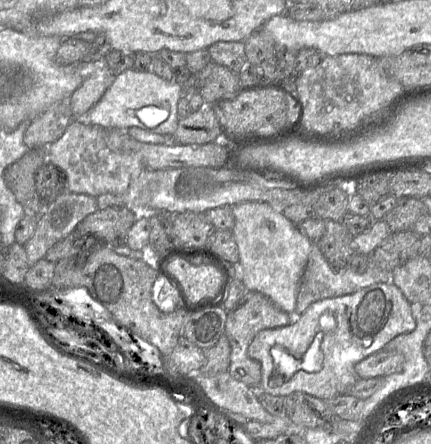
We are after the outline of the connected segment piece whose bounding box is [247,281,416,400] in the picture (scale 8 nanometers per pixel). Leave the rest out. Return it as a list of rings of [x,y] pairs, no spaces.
[[[391,281],[353,294],[312,303],[287,326],[260,331],[247,354],[261,364],[258,392],[287,397],[302,392],[321,400],[346,394],[359,380],[355,365],[377,353],[396,336],[414,331],[412,305]]]

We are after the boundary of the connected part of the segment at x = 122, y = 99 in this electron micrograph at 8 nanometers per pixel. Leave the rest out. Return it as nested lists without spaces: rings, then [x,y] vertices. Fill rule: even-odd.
[[[131,68],[115,76],[101,99],[84,118],[75,119],[84,119],[89,124],[105,129],[127,130],[130,127],[138,127],[171,137],[177,129],[177,103],[182,95],[181,87],[174,80],[166,81],[153,72]]]

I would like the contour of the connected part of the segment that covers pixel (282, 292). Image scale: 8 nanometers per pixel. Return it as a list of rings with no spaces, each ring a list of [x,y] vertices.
[[[244,202],[231,206],[235,224],[232,229],[239,253],[238,272],[248,291],[259,292],[289,315],[294,315],[301,279],[313,243],[303,235],[297,225],[283,214],[283,208],[274,208],[264,202]]]

